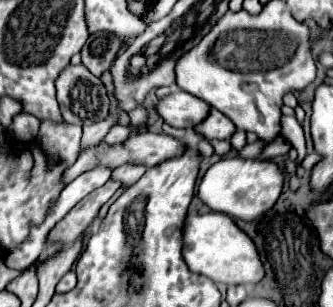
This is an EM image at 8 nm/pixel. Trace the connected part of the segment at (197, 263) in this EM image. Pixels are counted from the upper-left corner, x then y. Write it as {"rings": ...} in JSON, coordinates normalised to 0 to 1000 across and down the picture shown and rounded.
{"rings":[[[661,691],[583,704],[565,697],[547,775],[553,775],[553,853],[583,893],[613,893],[637,919],[673,925],[775,925],[793,906],[793,873],[775,840],[763,788],[679,697]]]}

